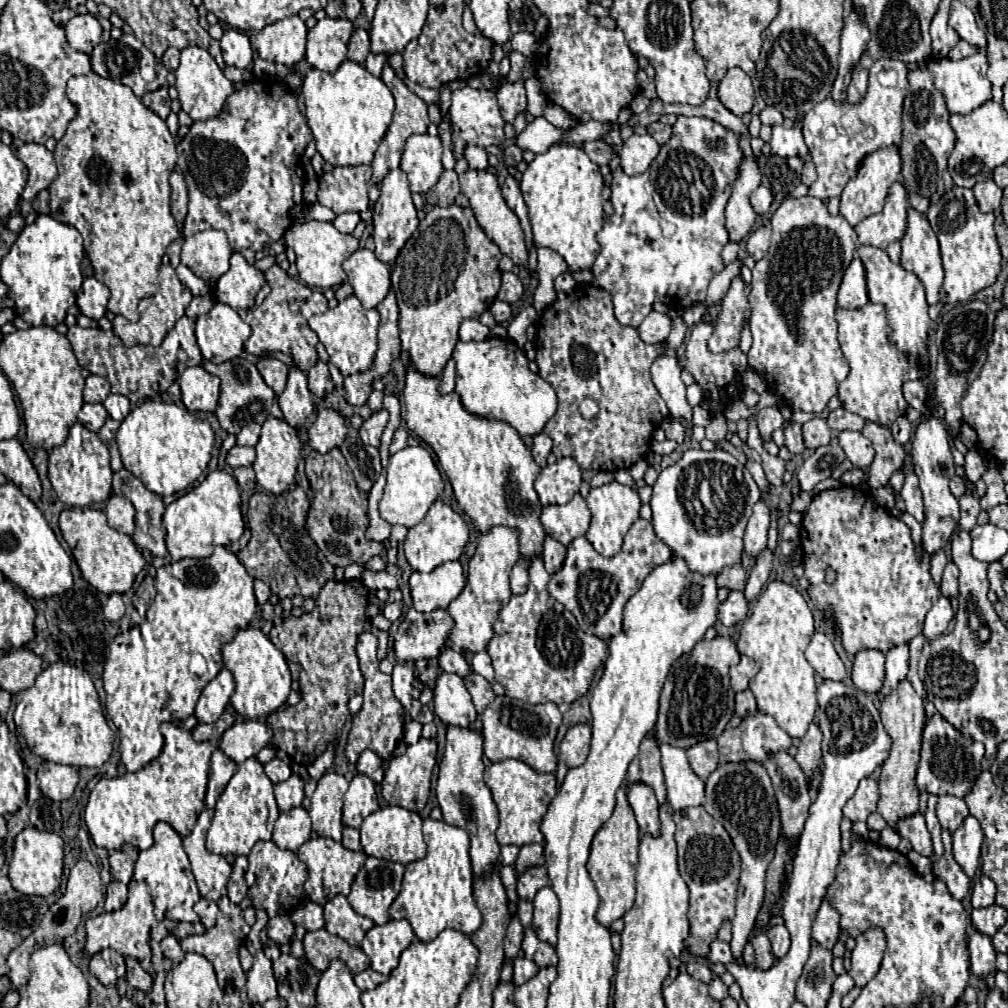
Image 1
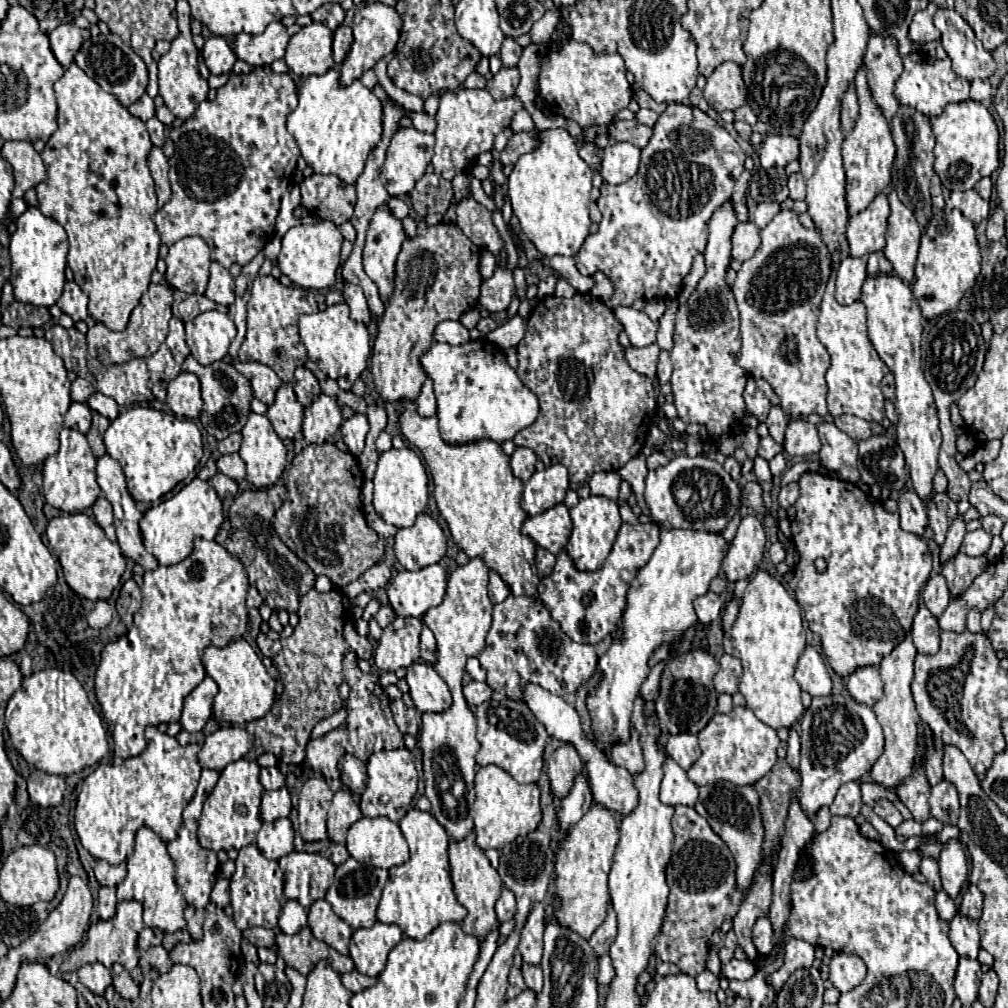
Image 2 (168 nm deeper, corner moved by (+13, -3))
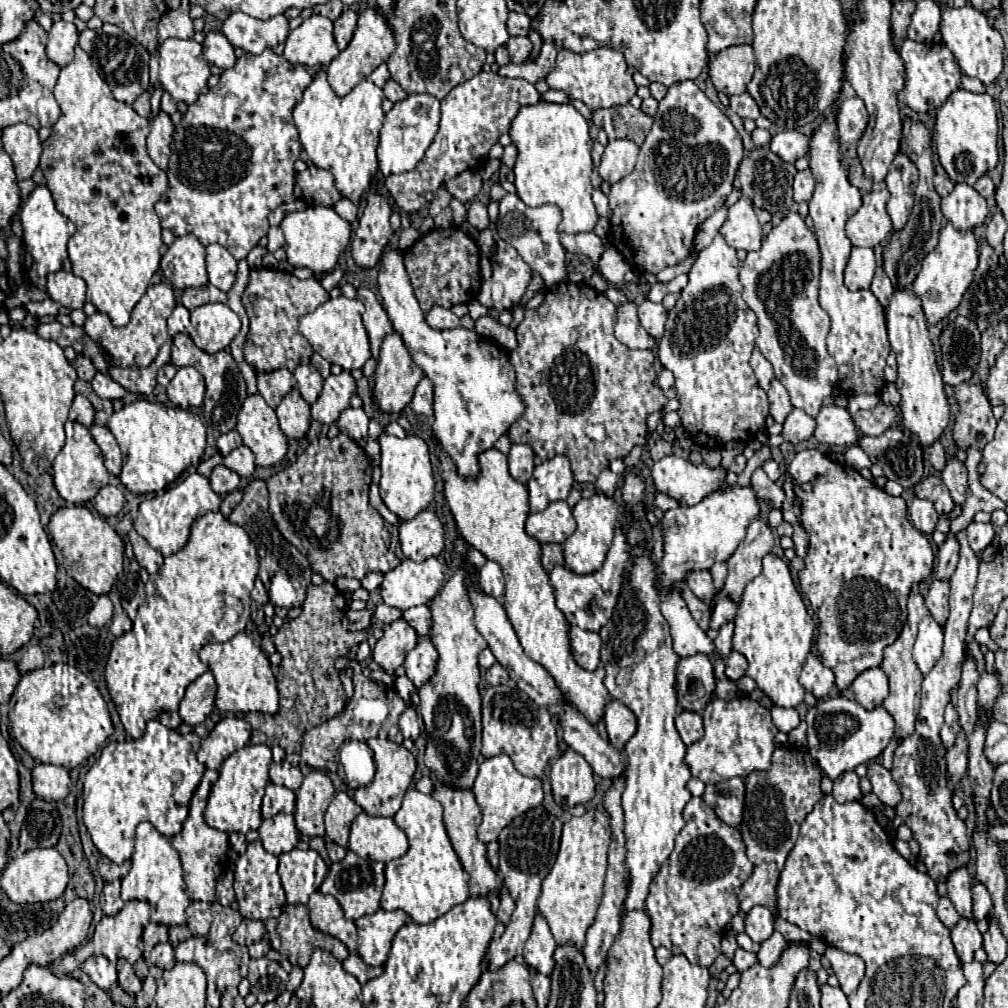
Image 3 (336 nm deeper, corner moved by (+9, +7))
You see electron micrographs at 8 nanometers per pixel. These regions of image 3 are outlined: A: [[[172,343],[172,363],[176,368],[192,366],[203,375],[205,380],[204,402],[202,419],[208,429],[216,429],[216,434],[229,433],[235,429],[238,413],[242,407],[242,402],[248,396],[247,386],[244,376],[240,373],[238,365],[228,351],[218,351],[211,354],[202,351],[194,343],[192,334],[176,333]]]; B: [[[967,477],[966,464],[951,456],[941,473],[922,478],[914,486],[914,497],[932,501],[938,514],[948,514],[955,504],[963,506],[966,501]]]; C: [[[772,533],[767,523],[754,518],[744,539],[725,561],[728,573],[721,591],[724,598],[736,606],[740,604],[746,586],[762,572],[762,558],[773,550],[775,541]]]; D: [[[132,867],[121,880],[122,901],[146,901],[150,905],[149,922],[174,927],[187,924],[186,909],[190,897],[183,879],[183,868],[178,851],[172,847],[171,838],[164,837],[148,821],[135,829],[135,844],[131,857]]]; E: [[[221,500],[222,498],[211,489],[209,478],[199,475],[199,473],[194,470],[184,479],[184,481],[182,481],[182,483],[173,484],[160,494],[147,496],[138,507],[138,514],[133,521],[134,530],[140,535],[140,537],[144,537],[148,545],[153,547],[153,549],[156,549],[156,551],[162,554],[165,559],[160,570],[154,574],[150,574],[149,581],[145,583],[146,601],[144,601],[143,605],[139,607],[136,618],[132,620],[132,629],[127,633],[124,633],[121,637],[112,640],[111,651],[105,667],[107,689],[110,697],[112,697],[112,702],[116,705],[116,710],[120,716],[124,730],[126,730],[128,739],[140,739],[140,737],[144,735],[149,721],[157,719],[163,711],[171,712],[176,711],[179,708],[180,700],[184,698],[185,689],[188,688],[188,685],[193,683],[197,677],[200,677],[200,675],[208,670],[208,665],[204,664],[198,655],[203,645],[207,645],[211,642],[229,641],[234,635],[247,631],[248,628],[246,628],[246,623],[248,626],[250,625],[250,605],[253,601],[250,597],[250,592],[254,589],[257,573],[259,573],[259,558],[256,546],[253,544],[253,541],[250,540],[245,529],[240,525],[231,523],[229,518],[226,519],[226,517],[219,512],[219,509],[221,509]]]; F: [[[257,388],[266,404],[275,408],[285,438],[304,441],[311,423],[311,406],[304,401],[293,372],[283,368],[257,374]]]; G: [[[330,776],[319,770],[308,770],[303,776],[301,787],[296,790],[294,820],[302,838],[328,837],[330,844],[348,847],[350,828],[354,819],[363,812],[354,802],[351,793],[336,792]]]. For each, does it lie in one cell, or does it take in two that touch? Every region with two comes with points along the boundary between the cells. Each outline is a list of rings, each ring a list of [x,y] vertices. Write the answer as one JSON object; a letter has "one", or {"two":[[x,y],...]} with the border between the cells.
{"A":"one","B":{"two":[[940,473],[941,481],[949,490],[949,495],[955,503]]},"C":"one","D":"one","E":{"two":[[218,512],[209,511],[202,514],[190,526],[185,543],[178,550],[165,557]]},"F":{"two":[[296,386],[281,399],[275,408]]},"G":{"two":[[337,792],[327,805],[323,816],[325,836]]}}

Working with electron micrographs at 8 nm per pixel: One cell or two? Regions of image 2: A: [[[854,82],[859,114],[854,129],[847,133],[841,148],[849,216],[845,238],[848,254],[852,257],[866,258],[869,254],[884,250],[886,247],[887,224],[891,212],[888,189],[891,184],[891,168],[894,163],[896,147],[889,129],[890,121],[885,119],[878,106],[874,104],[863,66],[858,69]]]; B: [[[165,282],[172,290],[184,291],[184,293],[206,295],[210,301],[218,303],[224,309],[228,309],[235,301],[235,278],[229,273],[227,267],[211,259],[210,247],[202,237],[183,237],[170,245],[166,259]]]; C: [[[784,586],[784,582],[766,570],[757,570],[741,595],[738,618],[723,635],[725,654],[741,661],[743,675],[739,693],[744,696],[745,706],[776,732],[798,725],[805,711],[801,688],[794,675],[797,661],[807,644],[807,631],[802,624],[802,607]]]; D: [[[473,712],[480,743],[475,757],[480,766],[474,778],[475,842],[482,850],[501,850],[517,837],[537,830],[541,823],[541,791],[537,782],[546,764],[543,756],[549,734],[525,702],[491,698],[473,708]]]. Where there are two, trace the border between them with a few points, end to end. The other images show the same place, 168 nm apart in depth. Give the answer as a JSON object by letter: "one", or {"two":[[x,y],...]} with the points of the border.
{"A":{"two":[[887,191],[880,192],[864,210],[849,216]]},"B":{"two":[[213,261],[209,266],[209,276],[204,293]]},"C":"one","D":{"two":[[480,766],[495,764],[509,772],[519,782],[536,783]]}}

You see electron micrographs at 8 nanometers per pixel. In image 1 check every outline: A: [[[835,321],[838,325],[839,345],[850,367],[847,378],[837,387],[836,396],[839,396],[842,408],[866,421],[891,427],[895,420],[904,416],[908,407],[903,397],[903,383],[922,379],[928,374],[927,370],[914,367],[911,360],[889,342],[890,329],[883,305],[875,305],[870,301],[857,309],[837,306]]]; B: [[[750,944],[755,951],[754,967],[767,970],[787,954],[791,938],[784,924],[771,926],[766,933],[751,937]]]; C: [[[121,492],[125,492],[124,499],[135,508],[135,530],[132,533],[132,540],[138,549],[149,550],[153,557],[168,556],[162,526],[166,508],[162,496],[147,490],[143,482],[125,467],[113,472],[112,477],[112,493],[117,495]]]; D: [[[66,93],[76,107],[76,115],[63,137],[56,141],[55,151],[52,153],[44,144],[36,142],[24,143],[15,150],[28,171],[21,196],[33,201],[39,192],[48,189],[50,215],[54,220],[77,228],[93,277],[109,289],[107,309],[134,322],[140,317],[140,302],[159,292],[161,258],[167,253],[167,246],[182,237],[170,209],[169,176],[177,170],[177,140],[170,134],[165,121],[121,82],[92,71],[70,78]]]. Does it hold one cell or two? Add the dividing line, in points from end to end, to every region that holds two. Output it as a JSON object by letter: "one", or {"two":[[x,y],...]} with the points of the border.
{"A":"one","B":{"two":[[766,933],[772,953],[777,959]]},"C":"one","D":{"two":[[53,153],[57,174],[48,188]]}}

